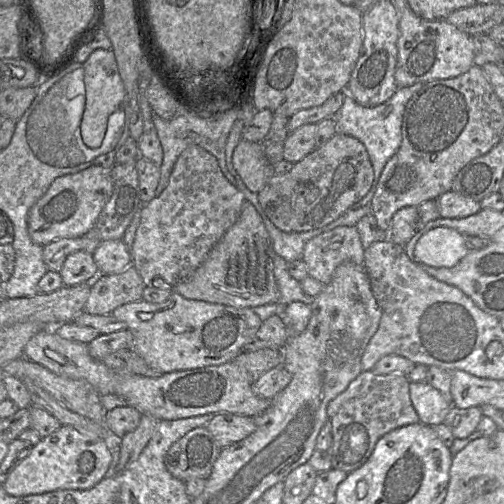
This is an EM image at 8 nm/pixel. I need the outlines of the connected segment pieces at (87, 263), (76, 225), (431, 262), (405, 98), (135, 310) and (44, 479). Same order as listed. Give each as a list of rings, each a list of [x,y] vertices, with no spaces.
[[[79,250],[67,256],[60,274],[64,286],[75,286],[92,282],[99,275],[99,269],[93,254]]]
[[[99,165],[57,177],[46,193],[30,209],[28,229],[31,239],[45,246],[61,238],[82,237],[96,223],[112,191],[111,169]]]
[[[446,227],[435,228],[416,243],[415,259],[434,268],[451,268],[467,254],[465,243],[465,237],[458,231]]]
[[[415,83],[411,86],[398,88],[386,102],[374,107],[364,107],[358,104],[347,91],[342,107],[333,117],[336,123],[336,133],[352,136],[361,141],[369,154],[374,170],[374,180],[369,192],[359,202],[355,203],[351,209],[358,210],[370,205],[386,163],[398,151],[401,145],[401,126],[406,104],[423,85],[424,83]]]
[[[175,291],[162,303],[149,303],[141,299],[117,307],[111,315],[127,324],[127,329],[133,335],[132,351],[141,356],[150,368],[163,374],[216,366],[234,360],[244,346],[252,341],[262,324],[262,320],[251,308],[190,300]]]
[[[61,425],[32,447],[29,455],[9,474],[3,488],[11,496],[28,496],[56,490],[87,490],[107,476],[111,461],[110,441],[92,438],[72,426]]]

